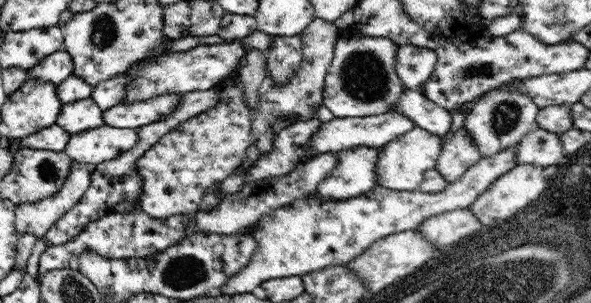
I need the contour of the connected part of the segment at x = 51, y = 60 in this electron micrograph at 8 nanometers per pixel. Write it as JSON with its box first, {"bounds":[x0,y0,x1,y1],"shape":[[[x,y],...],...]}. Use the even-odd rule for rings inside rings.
{"bounds":[26,48,72,85],"shape":[[[64,48],[40,59],[38,64],[26,70],[27,79],[34,79],[42,83],[54,85],[60,84],[62,80],[72,75],[72,61],[70,55],[64,52]]]}

